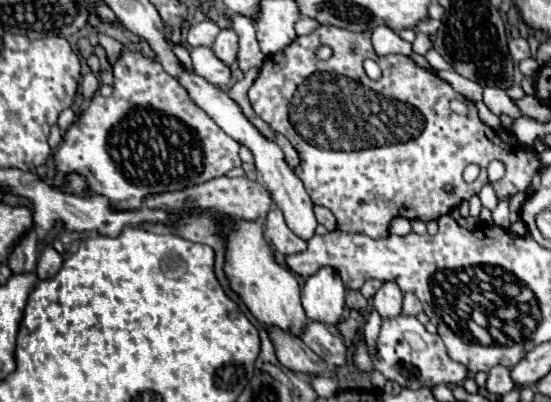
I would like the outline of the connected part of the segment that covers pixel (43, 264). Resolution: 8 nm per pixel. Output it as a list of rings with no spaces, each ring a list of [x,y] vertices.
[[[45,246],[37,258],[37,278],[39,280],[49,280],[53,278],[63,264],[61,254],[55,252],[53,246]]]

